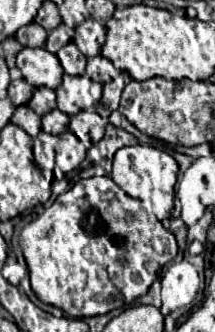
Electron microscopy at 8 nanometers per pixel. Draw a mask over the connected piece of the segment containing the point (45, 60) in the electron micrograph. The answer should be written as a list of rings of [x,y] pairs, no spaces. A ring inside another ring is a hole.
[[[23,48],[17,54],[17,68],[31,86],[45,86],[55,90],[61,84],[63,68],[57,56],[45,48]]]

